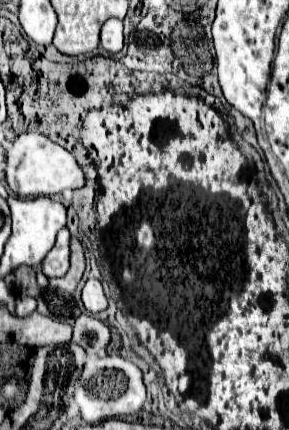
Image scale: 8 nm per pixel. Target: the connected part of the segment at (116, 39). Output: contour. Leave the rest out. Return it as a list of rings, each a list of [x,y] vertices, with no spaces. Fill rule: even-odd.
[[[107,19],[101,29],[101,47],[119,53],[123,49],[123,21],[121,19]]]

